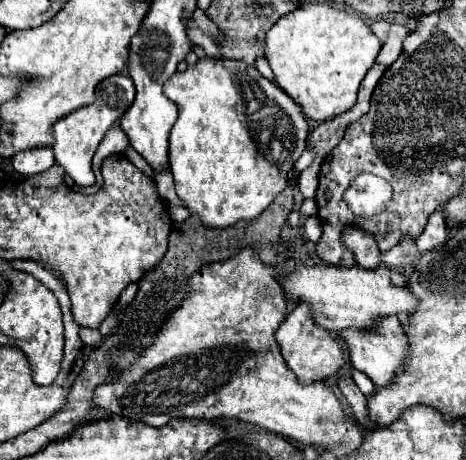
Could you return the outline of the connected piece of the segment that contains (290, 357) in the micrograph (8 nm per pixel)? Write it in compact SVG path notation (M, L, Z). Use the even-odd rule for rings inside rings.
M300 304L288 314L288 318L276 330L276 342L282 350L282 358L286 358L286 366L304 384L320 382L320 380L332 376L344 364L342 340L336 340L336 334L332 334L312 322L312 312L310 312L308 304L306 306Z

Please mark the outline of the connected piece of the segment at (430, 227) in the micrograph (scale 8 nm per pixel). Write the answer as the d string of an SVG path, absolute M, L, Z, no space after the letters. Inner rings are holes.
M436 210L436 212L430 214L424 232L416 238L416 246L418 246L420 252L426 252L426 250L432 250L434 246L442 244L444 240L446 240L444 214L440 214L440 210Z

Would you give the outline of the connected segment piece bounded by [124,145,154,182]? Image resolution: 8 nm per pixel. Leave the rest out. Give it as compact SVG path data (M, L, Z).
M128 146L124 155L139 169L141 170L152 182L154 182L154 174L150 165L138 154L132 146Z

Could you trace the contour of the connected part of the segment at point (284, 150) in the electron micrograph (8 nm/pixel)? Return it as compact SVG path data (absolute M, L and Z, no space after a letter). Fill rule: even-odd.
M208 56L168 78L164 94L178 106L178 120L170 132L170 168L176 192L186 202L186 208L198 214L202 224L214 228L258 218L286 188L288 174L304 152L310 126L300 106L254 66ZM250 102L258 102L260 108L256 112L248 110Z

